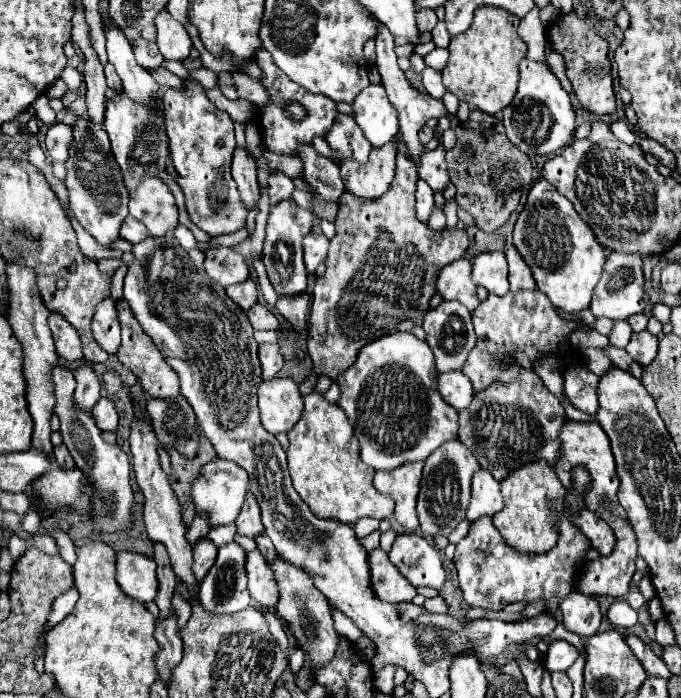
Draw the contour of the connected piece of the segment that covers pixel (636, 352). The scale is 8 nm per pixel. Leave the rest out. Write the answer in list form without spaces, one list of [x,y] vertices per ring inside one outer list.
[[[639,331],[633,333],[629,345],[625,347],[625,351],[643,367],[649,365],[655,357],[657,357],[657,347],[659,347],[659,339],[655,335],[651,335],[649,331]]]

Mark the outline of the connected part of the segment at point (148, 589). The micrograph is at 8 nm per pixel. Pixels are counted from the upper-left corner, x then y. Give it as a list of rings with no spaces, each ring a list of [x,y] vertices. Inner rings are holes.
[[[117,553],[117,583],[133,599],[141,603],[155,601],[159,581],[155,577],[155,561],[137,553]]]

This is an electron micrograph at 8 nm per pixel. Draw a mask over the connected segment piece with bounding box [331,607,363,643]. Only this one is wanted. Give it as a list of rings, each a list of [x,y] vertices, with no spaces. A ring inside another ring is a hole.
[[[333,607],[333,621],[335,621],[335,631],[339,633],[339,635],[343,635],[343,637],[347,637],[351,643],[357,643],[361,637],[363,637],[363,633],[339,611],[339,609],[335,609]]]

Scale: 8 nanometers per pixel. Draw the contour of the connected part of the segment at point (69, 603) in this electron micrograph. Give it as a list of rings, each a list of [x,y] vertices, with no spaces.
[[[75,587],[63,593],[53,602],[53,611],[49,615],[45,631],[50,631],[57,623],[60,623],[74,609],[79,599],[79,592]]]

